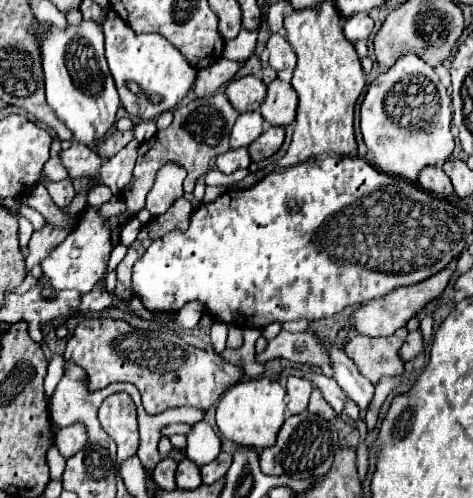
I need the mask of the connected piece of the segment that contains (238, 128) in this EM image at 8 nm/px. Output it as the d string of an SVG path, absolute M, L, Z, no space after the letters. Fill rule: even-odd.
M259 111L239 115L231 131L231 147L239 149L239 147L251 145L263 133L263 123L265 121Z

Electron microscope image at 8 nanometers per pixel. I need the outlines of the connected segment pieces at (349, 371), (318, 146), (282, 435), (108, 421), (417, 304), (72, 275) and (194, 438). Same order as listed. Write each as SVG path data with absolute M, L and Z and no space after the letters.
M323 341L323 345L329 351L329 357L333 361L333 379L339 383L339 387L359 405L359 409L367 409L371 397L373 397L373 383L367 381L355 363L337 347L331 347Z
M331 1L317 9L293 11L285 17L287 41L297 53L297 67L293 73L293 89L299 95L295 133L287 155L279 161L279 167L293 167L315 155L337 153L355 155L357 141L353 131L355 103L365 87L365 73L353 45L341 31L341 19Z
M303 411L285 419L277 435L277 443L273 447L261 449L261 469L267 475L287 475L291 479L309 479L325 475L331 467L337 445L337 427L331 421L325 421L323 417Z
M115 393L107 397L99 407L99 421L117 445L117 464L137 455L139 429L137 415L131 415L135 403L127 393Z
M453 259L443 271L431 275L429 279L421 281L421 283L415 283L415 285L407 285L407 287L397 287L393 289L391 293L387 293L385 297L379 297L379 299L373 299L369 301L367 305L359 307L353 311L353 327L363 333L363 335L371 335L371 337L387 337L387 335L393 335L399 327L405 327L405 323L415 317L429 301L437 299L443 289L447 287L451 275L455 273L455 265L457 265L457 259Z
M87 207L79 217L75 229L67 235L67 239L51 251L51 255L41 263L45 277L51 281L55 289L77 289L79 293L89 293L93 285L103 277L111 247L111 231L107 219L97 215L95 207Z
M199 421L189 431L185 449L187 449L187 459L191 459L193 463L201 467L201 465L211 463L219 455L221 441L211 425L207 425L205 421Z

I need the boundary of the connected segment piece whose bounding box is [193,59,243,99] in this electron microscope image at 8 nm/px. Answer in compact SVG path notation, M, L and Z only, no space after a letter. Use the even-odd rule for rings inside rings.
M219 59L215 65L205 67L197 73L197 81L195 81L195 99L203 99L207 95L213 95L221 85L225 85L227 81L231 81L231 77L237 73L237 69L243 63L235 63L229 59Z

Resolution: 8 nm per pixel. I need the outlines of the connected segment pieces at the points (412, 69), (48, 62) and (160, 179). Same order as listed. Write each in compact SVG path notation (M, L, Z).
M415 55L401 57L389 71L379 75L369 85L369 91L361 103L361 133L363 133L363 141L365 141L367 149L373 151L375 165L387 175L397 175L411 183L417 183L419 173L427 165L445 163L455 149L455 139L451 135L449 105L451 105L451 99L447 95L447 89L441 83L441 79L437 77L437 73Z
M83 21L79 27L57 29L41 33L41 53L43 53L43 73L45 73L45 91L47 103L59 115L59 121L67 125L73 133L73 141L93 147L115 125L117 109L121 107L113 77L107 67L103 51L103 29L93 21Z
M169 162L161 167L152 190L147 195L145 209L149 209L153 217L165 213L183 195L183 179L185 173L179 169L179 165Z

